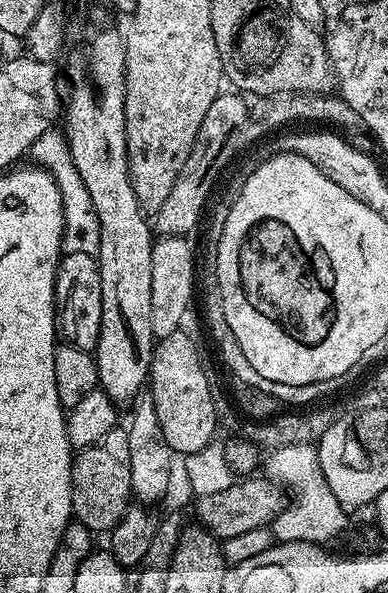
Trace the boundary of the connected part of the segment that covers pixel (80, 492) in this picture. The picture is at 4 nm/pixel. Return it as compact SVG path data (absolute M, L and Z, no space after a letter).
M116 427L74 454L71 463L71 511L74 520L90 529L92 534L106 534L125 515L132 501L129 435L126 428Z

